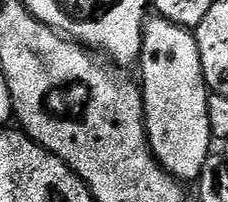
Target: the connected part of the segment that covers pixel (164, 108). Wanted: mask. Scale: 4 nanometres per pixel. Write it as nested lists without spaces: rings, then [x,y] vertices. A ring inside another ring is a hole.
[[[151,17],[142,32],[141,66],[140,89],[146,117],[146,138],[150,142],[154,159],[179,182],[193,183],[200,176],[200,168],[204,168],[204,160],[212,153],[212,135],[208,124],[208,100],[211,91],[204,80],[198,39],[185,26],[172,24],[166,18]]]

